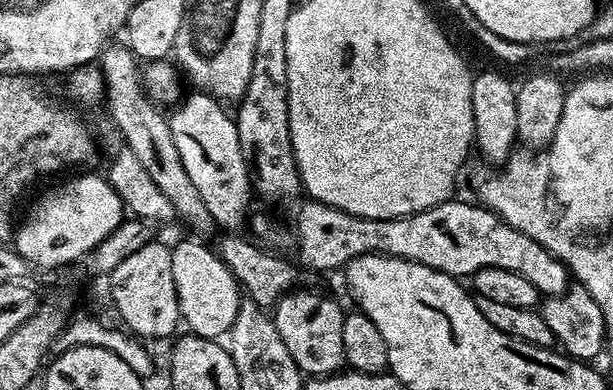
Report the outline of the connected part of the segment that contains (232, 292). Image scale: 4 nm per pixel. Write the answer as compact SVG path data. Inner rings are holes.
M183 239L171 247L173 257L173 285L177 285L179 317L186 330L202 339L222 340L237 317L241 302L241 288L235 275L223 264L214 250L195 239Z

